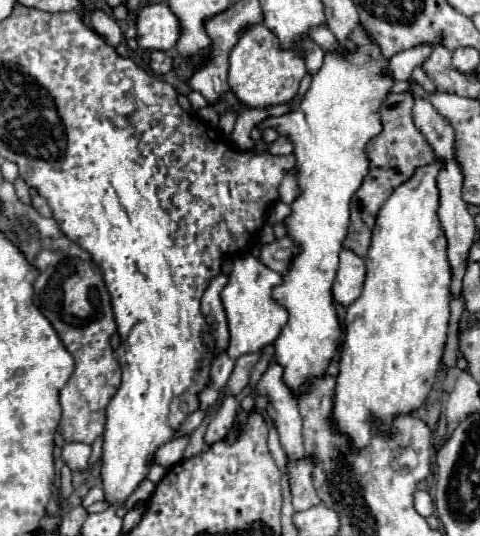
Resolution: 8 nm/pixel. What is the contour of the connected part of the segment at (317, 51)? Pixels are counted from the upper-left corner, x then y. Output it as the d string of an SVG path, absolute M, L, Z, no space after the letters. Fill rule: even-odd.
M305 40L305 48L307 48L307 58L304 58L305 64L307 64L307 72L311 76L315 76L319 72L319 68L323 66L323 56L325 52L311 40Z

